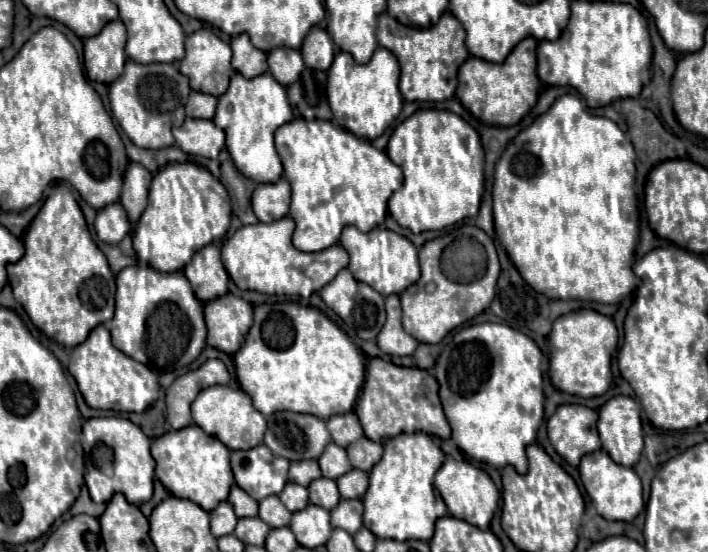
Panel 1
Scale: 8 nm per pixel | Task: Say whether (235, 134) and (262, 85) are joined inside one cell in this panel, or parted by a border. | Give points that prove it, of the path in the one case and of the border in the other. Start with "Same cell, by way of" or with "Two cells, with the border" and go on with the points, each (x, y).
Same cell, by way of (236, 131), (247, 124), (254, 103)

